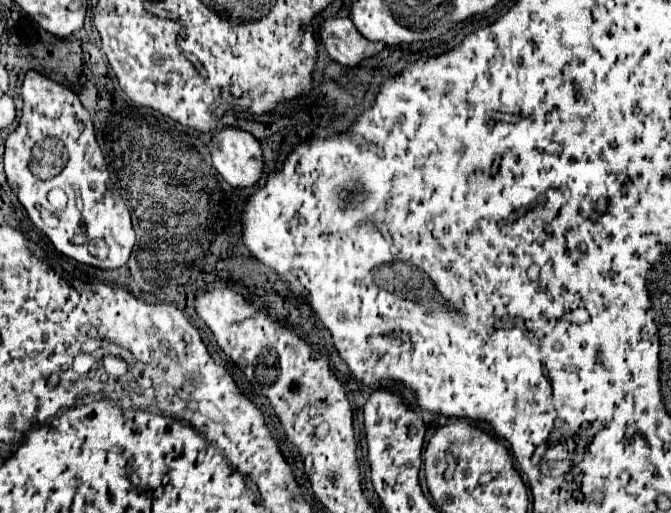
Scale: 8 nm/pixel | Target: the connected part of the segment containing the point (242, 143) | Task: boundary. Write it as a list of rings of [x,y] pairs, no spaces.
[[[224,127],[212,135],[212,165],[232,187],[252,187],[264,165],[258,139],[238,127]]]

